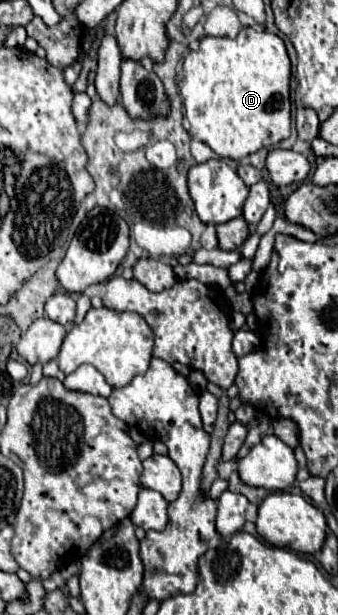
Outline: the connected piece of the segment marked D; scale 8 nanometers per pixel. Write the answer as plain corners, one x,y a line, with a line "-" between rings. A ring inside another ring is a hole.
243,28
235,38
201,38
199,50
189,50
183,68
177,74
177,86
185,104
189,134
205,142
221,158
241,160
261,148
269,148
290,136
291,127
291,61
285,44
277,34

